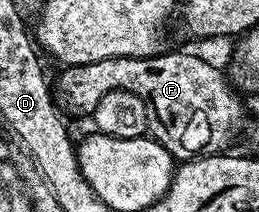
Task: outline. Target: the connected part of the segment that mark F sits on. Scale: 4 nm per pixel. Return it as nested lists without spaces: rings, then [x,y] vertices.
[[[169,51],[149,59],[126,55],[76,67],[64,66],[60,70],[63,72],[59,75],[59,91],[69,110],[87,113],[95,112],[105,93],[133,92],[141,97],[147,110],[150,138],[160,143],[176,161],[226,152],[235,135],[243,131],[243,103],[235,96],[236,88],[209,60],[187,51]]]

